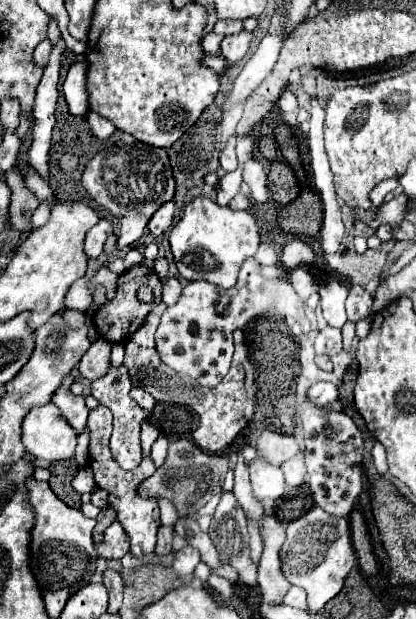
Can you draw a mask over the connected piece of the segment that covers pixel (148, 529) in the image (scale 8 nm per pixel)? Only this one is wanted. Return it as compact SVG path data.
M99 405L97 409L93 409L89 413L89 429L91 429L91 445L89 445L89 465L95 473L95 483L99 487L103 487L105 491L109 491L109 505L117 511L117 521L123 525L125 533L129 535L131 541L131 553L135 557L145 557L151 555L155 551L155 541L157 541L157 529L159 529L159 505L155 499L151 497L143 497L139 495L139 485L151 477L155 473L155 465L151 461L151 446L158 438L160 431L152 425L148 418L143 420L141 426L141 445L143 451L143 459L133 471L125 471L117 465L117 461L111 457L109 451L109 433L111 433L111 411L103 405Z

